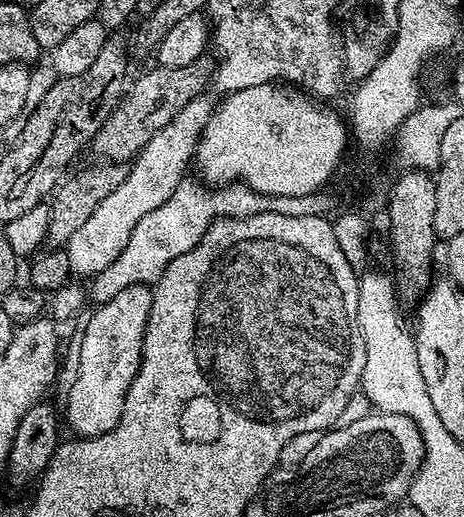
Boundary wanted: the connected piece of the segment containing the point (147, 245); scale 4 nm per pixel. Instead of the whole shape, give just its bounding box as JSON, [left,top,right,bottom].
[87,179,313,306]

